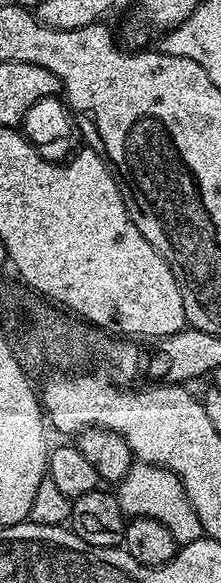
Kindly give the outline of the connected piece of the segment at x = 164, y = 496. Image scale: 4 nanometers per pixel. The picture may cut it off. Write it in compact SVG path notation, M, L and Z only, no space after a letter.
M142 462L132 463L129 474L125 474L125 478L117 485L117 495L124 516L157 518L157 522L167 527L169 534L173 534L173 538L180 545L204 539L201 518L197 518L197 510L193 510L179 479L167 468L158 468L155 464Z

